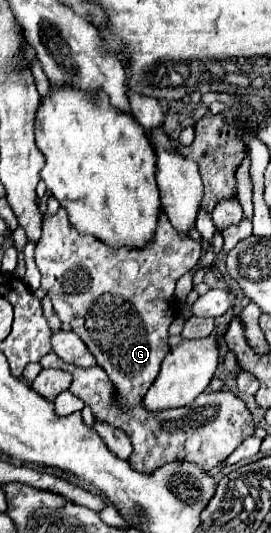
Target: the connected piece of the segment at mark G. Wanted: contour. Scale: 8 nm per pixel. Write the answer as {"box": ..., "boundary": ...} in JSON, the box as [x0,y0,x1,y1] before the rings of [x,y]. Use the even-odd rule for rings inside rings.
{"box":[35,208,201,406],"boundary":[[[65,208],[43,220],[43,236],[35,248],[35,264],[41,272],[41,288],[53,300],[53,308],[61,322],[71,324],[71,330],[85,342],[97,364],[109,374],[117,388],[117,398],[125,406],[141,402],[149,386],[159,374],[159,366],[169,352],[167,328],[175,320],[173,290],[177,280],[193,270],[201,256],[201,246],[193,238],[181,238],[171,226],[167,214],[159,216],[159,226],[153,242],[143,250],[119,248],[113,250],[93,236],[81,236],[69,222]]]}

